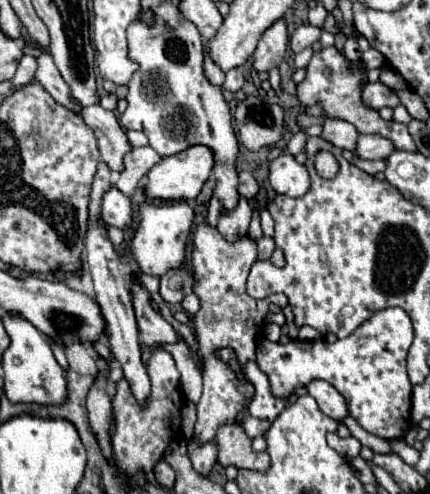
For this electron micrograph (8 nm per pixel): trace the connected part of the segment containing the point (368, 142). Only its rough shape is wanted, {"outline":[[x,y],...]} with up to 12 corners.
{"outline":[[358,135],[360,159],[388,159],[392,143],[380,135]]}

